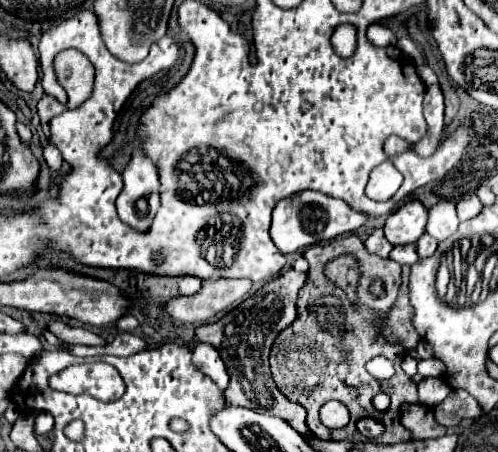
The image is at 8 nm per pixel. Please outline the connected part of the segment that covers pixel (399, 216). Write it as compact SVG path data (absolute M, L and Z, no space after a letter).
M419 200L405 202L385 222L385 238L393 244L415 244L425 234L427 208Z

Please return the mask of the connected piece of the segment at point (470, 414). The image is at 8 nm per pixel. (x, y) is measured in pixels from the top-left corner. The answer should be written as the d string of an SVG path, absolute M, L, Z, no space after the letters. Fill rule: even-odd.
M451 390L451 394L435 406L435 420L447 428L459 426L463 418L479 418L481 406L479 402L465 390Z

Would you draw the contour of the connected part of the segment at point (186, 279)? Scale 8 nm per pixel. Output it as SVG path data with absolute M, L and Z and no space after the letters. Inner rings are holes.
M181 276L181 278L177 278L177 282L179 282L179 290L183 296L195 294L201 288L201 280L195 276Z

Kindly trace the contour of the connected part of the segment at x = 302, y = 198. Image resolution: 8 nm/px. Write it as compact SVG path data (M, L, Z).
M305 190L305 192L299 192L297 196L281 200L275 206L273 222L271 222L271 238L283 254L293 254L301 248L319 244L323 240L333 240L341 234L355 232L367 220L369 220L369 214L361 214L361 212L353 210L349 204L341 202L339 198L325 196L325 194L313 192L313 190Z

